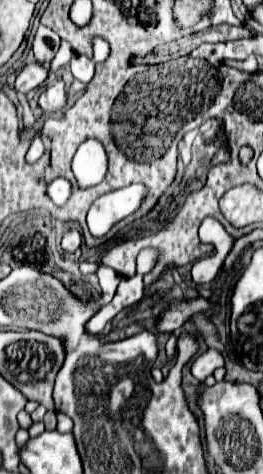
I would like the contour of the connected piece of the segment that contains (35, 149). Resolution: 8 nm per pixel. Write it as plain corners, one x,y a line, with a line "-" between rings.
36,135
26,153
25,160
28,163
34,163
40,159
40,157
43,155
44,151
45,151
45,149
44,149
43,142
42,142
40,136

